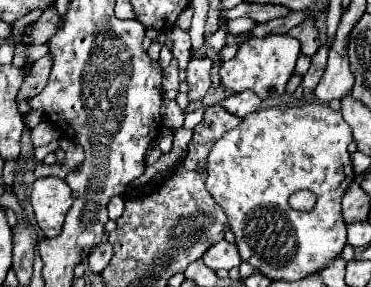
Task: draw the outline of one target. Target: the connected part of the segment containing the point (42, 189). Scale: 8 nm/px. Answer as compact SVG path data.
M42 177L32 185L32 207L38 227L46 237L56 237L62 231L64 217L72 205L72 195L66 181L58 177Z

